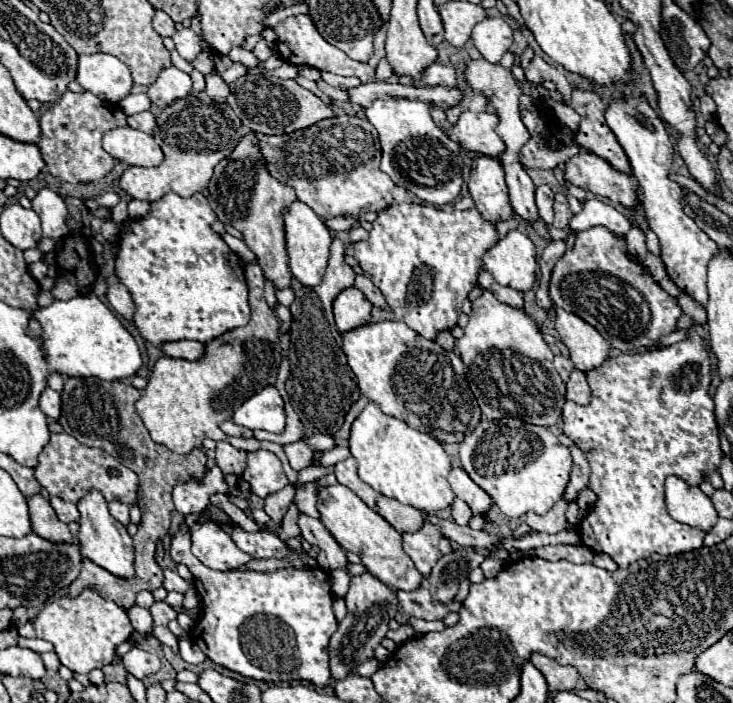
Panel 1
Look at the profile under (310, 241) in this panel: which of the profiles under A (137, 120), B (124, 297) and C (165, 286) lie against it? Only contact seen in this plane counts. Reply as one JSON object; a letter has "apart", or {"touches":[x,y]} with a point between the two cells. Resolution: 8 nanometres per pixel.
{"A":"apart","B":"apart","C":"apart"}

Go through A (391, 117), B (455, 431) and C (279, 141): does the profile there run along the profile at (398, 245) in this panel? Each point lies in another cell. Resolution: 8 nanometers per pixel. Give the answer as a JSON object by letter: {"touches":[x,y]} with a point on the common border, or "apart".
{"A":{"touches":[432,203]},"B":{"touches":[405,324]},"C":{"touches":[385,208]}}

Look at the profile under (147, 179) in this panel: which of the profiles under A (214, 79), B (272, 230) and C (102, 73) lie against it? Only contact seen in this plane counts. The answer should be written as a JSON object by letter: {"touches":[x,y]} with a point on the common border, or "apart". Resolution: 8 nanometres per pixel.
{"A":{"touches":[211,98]},"B":{"touches":[224,158]},"C":"apart"}

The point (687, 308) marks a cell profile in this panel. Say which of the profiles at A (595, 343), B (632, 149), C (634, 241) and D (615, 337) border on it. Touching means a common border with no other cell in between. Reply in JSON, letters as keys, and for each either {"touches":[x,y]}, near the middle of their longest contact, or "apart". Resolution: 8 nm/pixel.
{"A":"apart","B":{"touches":[693,299]},"C":"apart","D":{"touches":[681,312]}}

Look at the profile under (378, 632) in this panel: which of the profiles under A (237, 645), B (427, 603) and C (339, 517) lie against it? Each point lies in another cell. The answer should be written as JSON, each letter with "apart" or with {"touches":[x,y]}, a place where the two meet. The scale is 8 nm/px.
{"A":{"touches":[328,651]},"B":{"touches":[397,598]},"C":{"touches":[381,580]}}

